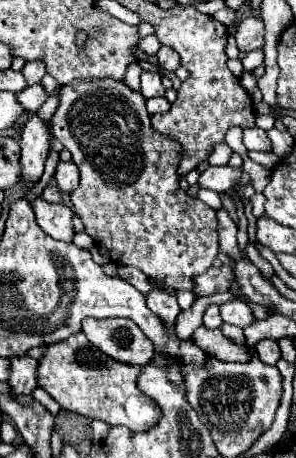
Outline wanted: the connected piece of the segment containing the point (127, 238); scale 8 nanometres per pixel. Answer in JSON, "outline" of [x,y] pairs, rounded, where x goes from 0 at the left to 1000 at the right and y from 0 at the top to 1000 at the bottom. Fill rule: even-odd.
{"outline":[[[368,168],[348,172],[253,172],[233,186],[206,190],[206,221],[199,234],[172,260],[179,273],[179,295],[220,317],[220,325],[240,330],[247,338],[247,356],[267,365],[274,373],[274,400],[267,408],[240,421],[240,448],[247,461],[280,478],[287,487],[287,504],[314,517],[314,526],[341,539],[355,539],[368,548],[368,561],[389,579],[449,579],[463,587],[476,587],[490,600],[530,609],[537,618],[557,618],[564,627],[584,627],[598,635],[652,635],[659,631],[659,605],[679,600],[686,592],[699,592],[726,561],[733,561],[733,461],[713,456],[706,448],[693,448],[686,439],[632,426],[625,417],[611,417],[605,408],[605,356],[611,356],[611,317],[598,317],[598,308],[584,308],[571,295],[530,290],[510,277],[510,255],[490,238],[490,212],[476,207],[476,199],[449,199],[443,190],[429,190],[416,177],[389,177]]]}

